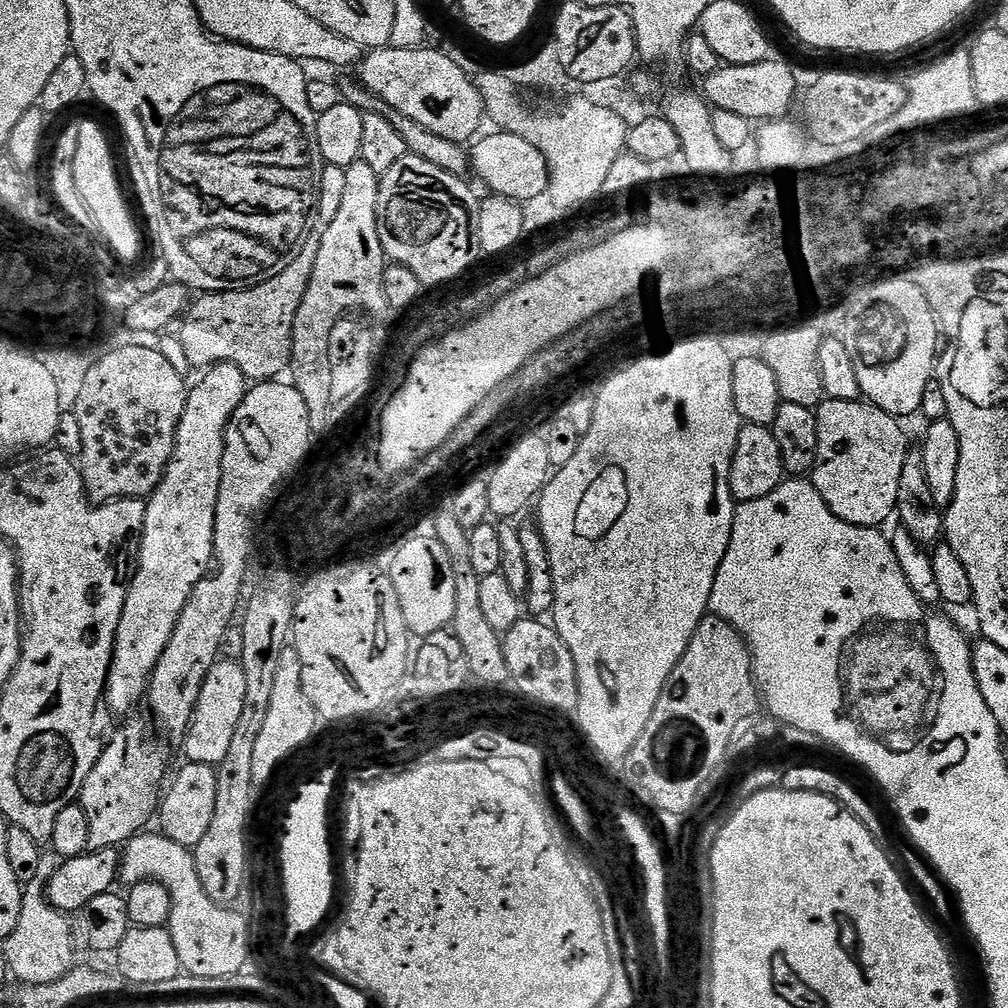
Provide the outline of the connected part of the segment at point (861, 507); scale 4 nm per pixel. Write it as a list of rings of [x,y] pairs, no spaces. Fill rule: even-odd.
[[[863,399],[854,402],[821,400],[814,410],[818,426],[818,454],[810,473],[812,485],[822,494],[826,506],[842,522],[850,522],[863,528],[880,528],[888,519],[893,519],[898,502],[898,482],[902,479],[902,462],[910,451],[908,440],[900,429],[901,421],[878,406]]]

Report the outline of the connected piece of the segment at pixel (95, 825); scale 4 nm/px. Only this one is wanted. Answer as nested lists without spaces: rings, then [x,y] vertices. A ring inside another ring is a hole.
[[[128,720],[112,736],[109,744],[103,745],[98,762],[94,770],[86,778],[86,782],[80,791],[78,805],[85,812],[89,822],[89,838],[87,851],[97,852],[107,848],[119,849],[121,846],[133,840],[135,836],[140,835],[153,823],[157,815],[162,799],[162,789],[166,784],[168,772],[168,752],[152,738],[154,728],[151,723],[144,720]]]

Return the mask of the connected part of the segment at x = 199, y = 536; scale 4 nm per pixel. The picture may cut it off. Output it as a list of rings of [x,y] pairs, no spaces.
[[[213,364],[201,376],[204,377],[188,389],[186,406],[178,422],[174,450],[164,476],[160,479],[160,485],[146,500],[146,518],[144,533],[140,539],[140,551],[134,561],[126,602],[122,606],[122,618],[118,622],[112,664],[108,668],[108,681],[104,683],[102,700],[112,712],[128,712],[139,700],[145,699],[152,671],[162,658],[178,626],[178,618],[192,596],[196,583],[209,575],[208,563],[211,565],[214,560],[216,503],[222,482],[224,435],[234,410],[238,410],[242,398],[248,393],[250,381],[242,374],[242,370],[238,370],[238,366],[233,364]]]

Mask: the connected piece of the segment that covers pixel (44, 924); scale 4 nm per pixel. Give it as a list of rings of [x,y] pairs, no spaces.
[[[37,878],[27,884],[24,888],[22,914],[18,917],[18,926],[14,926],[14,934],[10,934],[10,938],[2,941],[2,951],[6,954],[9,973],[15,979],[17,976],[17,981],[21,985],[54,983],[71,970],[74,965],[74,959],[72,959],[72,928],[74,932],[74,924],[73,921],[71,924],[68,920],[71,919],[65,913],[59,912],[48,901],[46,884],[43,879]]]

